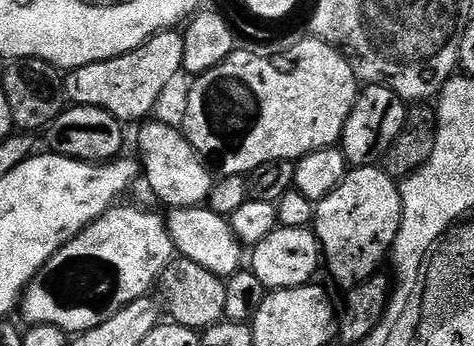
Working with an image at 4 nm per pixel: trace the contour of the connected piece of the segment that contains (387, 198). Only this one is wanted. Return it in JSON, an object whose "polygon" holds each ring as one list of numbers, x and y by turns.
{"polygon":[[379,165,348,170,343,180,324,199,315,203,313,230,315,238,319,240,321,259,325,264,325,271,327,267,328,273,343,286,343,289,350,289,376,274,375,266,383,258,386,260,392,250,392,239,395,237,395,231,399,228,402,211,399,183,387,176]]}

